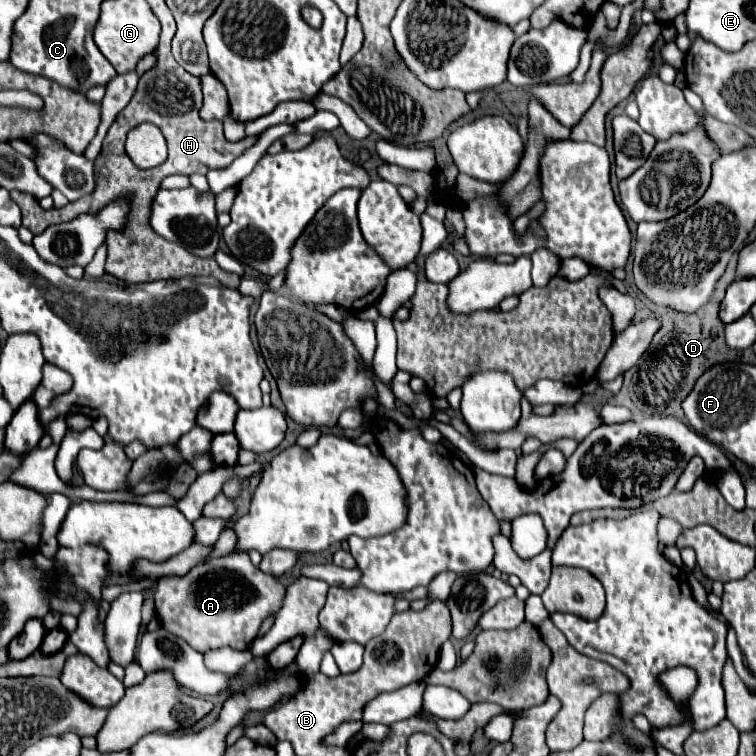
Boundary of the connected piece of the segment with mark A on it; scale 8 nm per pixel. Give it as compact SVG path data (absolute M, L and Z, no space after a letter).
M232 553L194 567L184 577L162 577L156 583L154 607L160 625L188 641L196 651L232 647L246 651L258 635L264 619L276 617L282 607L284 585L252 565L246 553Z

